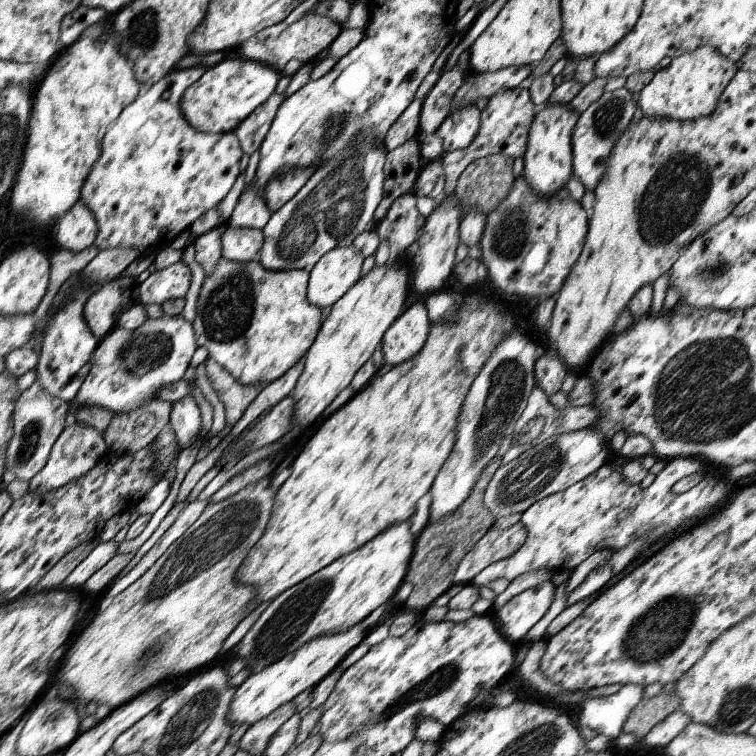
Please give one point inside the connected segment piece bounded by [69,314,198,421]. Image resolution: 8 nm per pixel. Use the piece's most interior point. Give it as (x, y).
(127, 367)

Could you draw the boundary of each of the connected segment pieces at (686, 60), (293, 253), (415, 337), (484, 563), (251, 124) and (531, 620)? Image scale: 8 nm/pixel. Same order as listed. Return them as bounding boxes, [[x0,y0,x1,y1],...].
[[639,45,740,121],[258,135,388,272],[380,302,431,366],[453,521,528,584],[235,92,285,161],[492,581,555,645]]

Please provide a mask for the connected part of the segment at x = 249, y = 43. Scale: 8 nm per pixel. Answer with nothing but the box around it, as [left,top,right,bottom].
[237,12,343,72]

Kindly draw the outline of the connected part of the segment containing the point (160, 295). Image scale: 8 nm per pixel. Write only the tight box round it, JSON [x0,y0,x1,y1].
[139,261,191,305]

